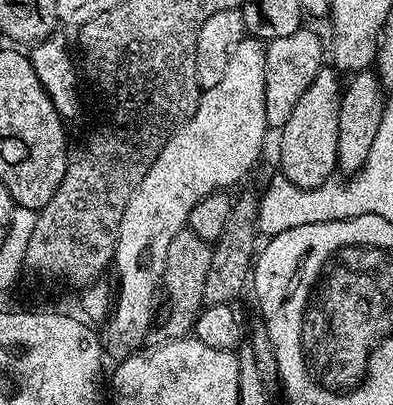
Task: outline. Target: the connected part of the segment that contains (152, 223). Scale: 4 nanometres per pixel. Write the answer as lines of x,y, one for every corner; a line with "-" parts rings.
248,35
242,43
238,43
238,47
234,47
226,75
222,75
221,81
214,83
214,87
201,92
195,115
165,143
150,171
146,171
142,183
138,183
130,203
126,203
116,240
116,254
112,256
112,265
116,269
114,304
106,321
108,330
102,333
111,356
113,353
116,359
123,359
145,344
144,336
152,325
152,312
158,309
158,290
164,280
164,264
170,239
186,228
194,203
211,193
231,190
231,185
238,184
255,167
264,149
264,136
269,136
269,133
266,119
266,45

